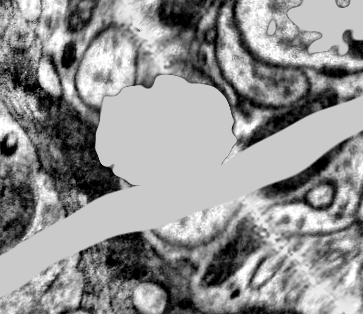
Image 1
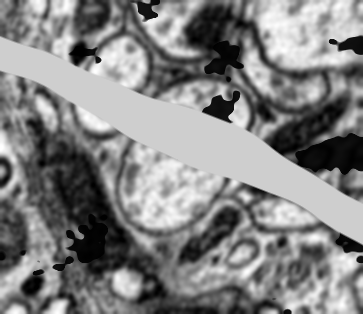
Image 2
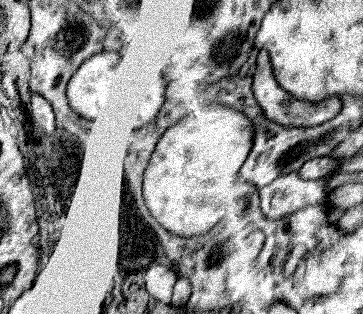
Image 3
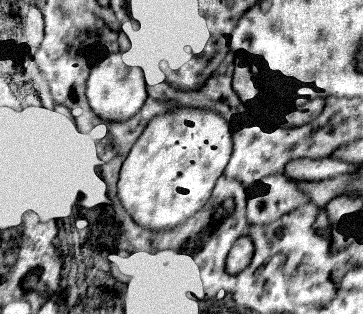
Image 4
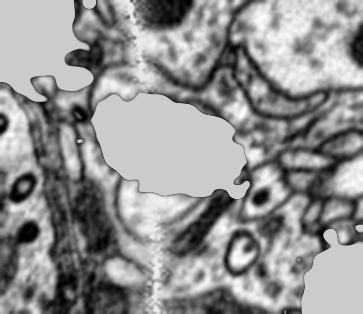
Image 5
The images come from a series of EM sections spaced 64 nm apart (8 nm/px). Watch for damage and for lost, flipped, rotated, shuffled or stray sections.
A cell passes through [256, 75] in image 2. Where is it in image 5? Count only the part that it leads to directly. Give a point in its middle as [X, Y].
[263, 96]

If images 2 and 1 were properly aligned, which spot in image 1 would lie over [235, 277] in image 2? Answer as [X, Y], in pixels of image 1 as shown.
[253, 302]

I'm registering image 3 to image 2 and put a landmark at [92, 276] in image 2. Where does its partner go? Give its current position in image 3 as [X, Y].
[130, 278]

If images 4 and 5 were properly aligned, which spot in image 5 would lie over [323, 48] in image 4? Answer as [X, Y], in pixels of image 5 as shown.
[323, 39]

